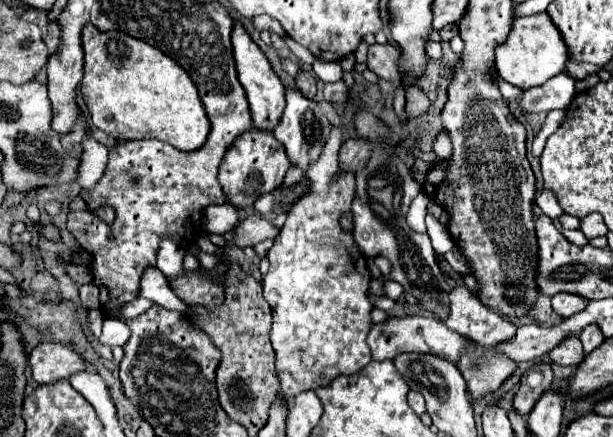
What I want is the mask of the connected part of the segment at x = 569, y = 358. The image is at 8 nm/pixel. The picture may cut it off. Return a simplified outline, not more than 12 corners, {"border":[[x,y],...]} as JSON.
{"border":[[566,338],[550,352],[552,364],[578,366],[584,350],[578,338]]}

